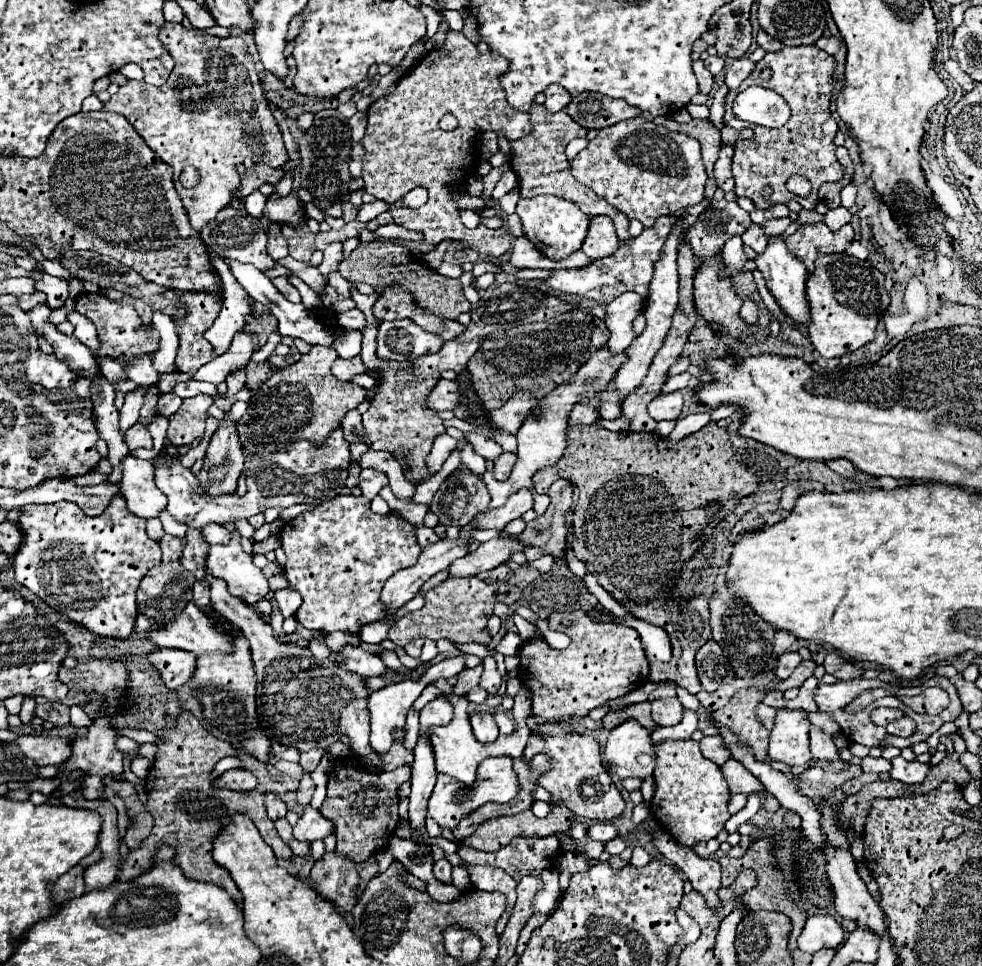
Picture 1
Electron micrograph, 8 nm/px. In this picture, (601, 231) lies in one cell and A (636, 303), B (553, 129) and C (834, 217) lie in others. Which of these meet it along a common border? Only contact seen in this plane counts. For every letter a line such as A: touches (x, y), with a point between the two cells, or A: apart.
A: apart
B: touches (610, 220)
C: apart

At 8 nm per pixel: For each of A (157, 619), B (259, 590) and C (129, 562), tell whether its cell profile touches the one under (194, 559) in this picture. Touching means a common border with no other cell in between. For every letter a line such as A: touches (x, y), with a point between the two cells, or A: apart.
A: touches (182, 565)
B: touches (206, 555)
C: apart

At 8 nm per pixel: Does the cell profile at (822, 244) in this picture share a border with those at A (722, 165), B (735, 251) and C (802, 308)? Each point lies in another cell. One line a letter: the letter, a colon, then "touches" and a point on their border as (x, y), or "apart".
A: apart
B: apart
C: touches (796, 255)

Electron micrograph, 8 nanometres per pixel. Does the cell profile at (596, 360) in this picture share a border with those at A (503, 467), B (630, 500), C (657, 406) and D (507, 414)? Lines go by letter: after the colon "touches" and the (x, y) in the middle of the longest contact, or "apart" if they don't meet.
A: touches (510, 472)
B: touches (557, 462)
C: apart
D: touches (520, 425)

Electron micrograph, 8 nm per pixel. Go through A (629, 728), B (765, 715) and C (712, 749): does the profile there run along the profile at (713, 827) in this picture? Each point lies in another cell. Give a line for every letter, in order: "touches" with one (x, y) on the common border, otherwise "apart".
A: touches (655, 758)
B: apart
C: touches (706, 757)

